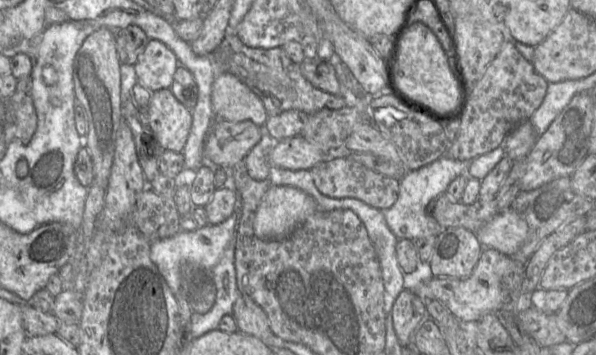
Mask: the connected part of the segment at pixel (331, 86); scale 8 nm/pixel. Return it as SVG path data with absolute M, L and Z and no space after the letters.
M317 57L305 59L299 65L304 78L315 88L332 95L340 95L340 82L331 62Z

